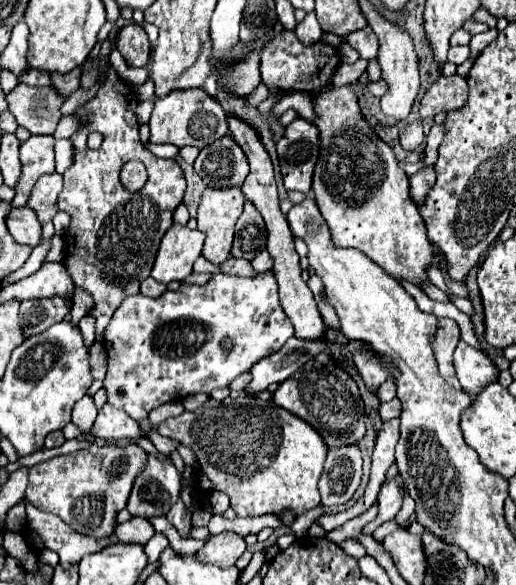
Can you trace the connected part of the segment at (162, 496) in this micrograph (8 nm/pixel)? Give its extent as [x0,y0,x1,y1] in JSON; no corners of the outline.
[126,453,180,517]

